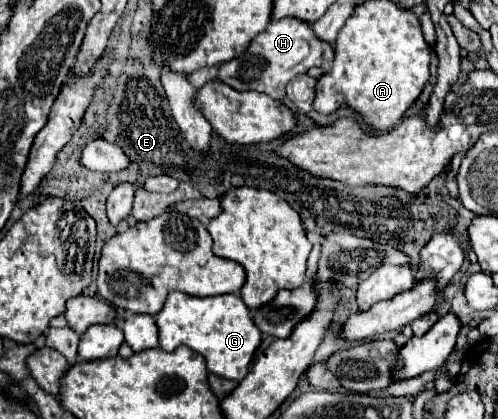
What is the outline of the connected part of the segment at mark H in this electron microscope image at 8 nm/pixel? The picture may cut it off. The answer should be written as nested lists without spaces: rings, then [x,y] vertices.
[[[287,17],[287,19],[271,21],[265,27],[265,31],[259,33],[249,43],[249,49],[241,57],[223,63],[219,67],[219,79],[225,85],[233,87],[235,91],[261,91],[267,93],[271,99],[283,101],[285,87],[291,79],[309,71],[311,67],[323,67],[325,71],[329,71],[331,61],[333,61],[331,45],[317,41],[309,23]]]

